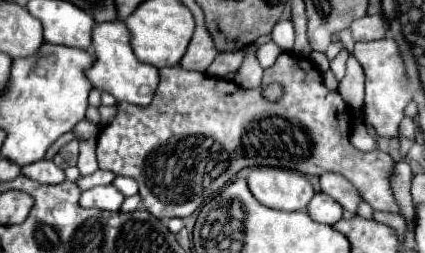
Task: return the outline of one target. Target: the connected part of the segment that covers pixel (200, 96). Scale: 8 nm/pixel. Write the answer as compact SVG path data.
M282 54L274 66L264 70L262 84L278 82L284 86L280 102L270 104L262 98L260 88L244 90L224 78L212 78L204 72L188 72L180 66L160 70L160 86L148 108L138 108L128 102L116 104L116 118L102 128L96 142L96 158L102 170L110 170L118 176L130 176L140 186L144 208L158 218L186 218L206 196L212 198L228 180L246 166L276 166L298 170L306 176L320 176L322 172L340 172L348 182L358 188L364 202L374 210L398 212L390 192L390 168L394 160L380 150L360 152L350 144L350 130L354 124L350 106L338 92L324 88L320 72L308 58Z

